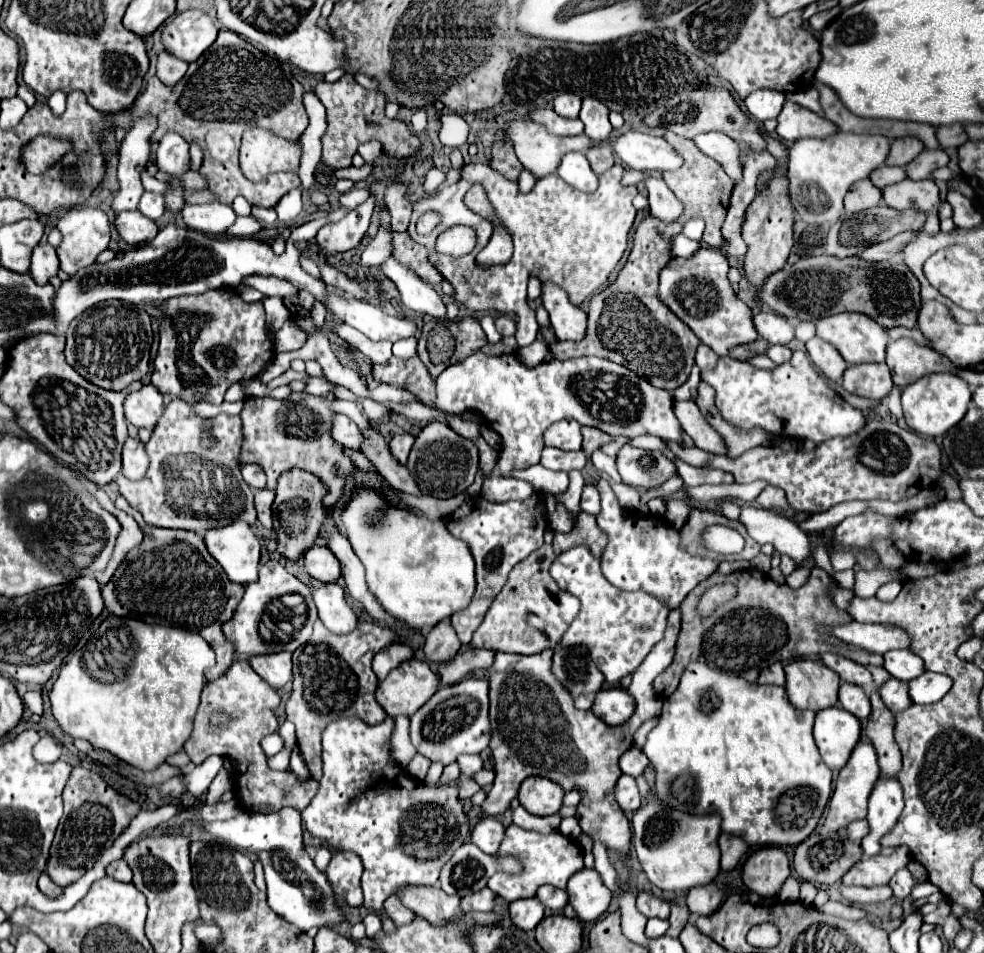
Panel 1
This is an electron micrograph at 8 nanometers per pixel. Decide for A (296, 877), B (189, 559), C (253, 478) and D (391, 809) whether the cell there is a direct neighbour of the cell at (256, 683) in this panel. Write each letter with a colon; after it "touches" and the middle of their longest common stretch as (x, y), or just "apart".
A: touches (272, 812)
B: touches (224, 672)
C: apart
D: touches (313, 795)

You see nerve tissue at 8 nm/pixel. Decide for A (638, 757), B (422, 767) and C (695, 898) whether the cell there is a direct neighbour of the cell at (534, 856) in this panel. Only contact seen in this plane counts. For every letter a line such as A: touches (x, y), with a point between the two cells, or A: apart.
A: apart
B: apart
C: apart

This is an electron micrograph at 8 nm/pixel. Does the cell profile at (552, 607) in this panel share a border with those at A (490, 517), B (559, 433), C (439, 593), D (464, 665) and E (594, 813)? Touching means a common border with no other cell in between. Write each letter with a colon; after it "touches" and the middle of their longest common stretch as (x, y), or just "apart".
A: touches (501, 590)
B: apart
C: apart
D: touches (482, 648)
E: touches (524, 654)

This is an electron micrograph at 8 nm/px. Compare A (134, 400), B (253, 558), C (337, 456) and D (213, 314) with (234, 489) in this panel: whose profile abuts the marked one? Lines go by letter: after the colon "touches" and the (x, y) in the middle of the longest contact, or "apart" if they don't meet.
A: touches (159, 419)
B: touches (230, 523)
C: touches (241, 441)
D: touches (183, 399)

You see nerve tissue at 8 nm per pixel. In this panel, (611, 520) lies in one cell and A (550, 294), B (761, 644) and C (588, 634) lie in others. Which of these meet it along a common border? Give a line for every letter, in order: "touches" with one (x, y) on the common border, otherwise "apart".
A: apart
B: touches (687, 595)
C: touches (631, 590)

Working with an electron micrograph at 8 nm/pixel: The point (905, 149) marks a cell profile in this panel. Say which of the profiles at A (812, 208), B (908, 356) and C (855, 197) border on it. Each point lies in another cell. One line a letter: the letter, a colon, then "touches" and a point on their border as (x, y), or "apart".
A: touches (888, 151)
B: apart
C: apart

